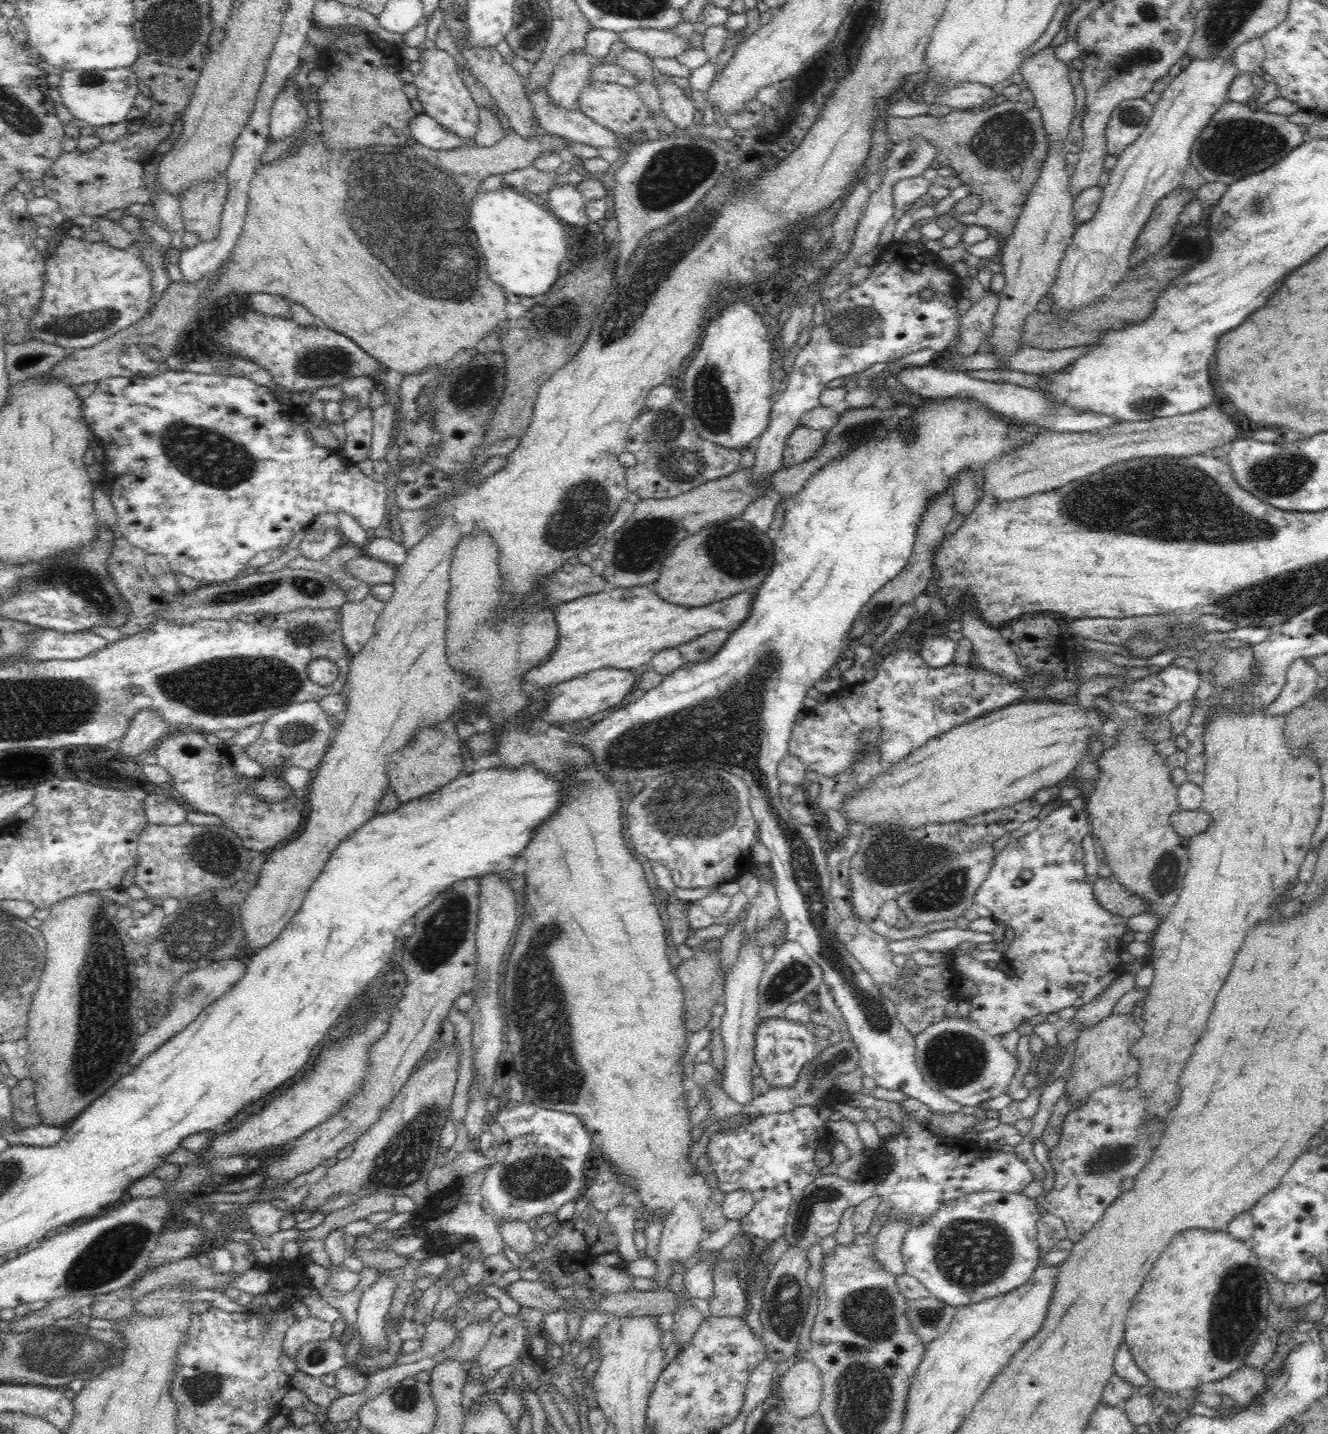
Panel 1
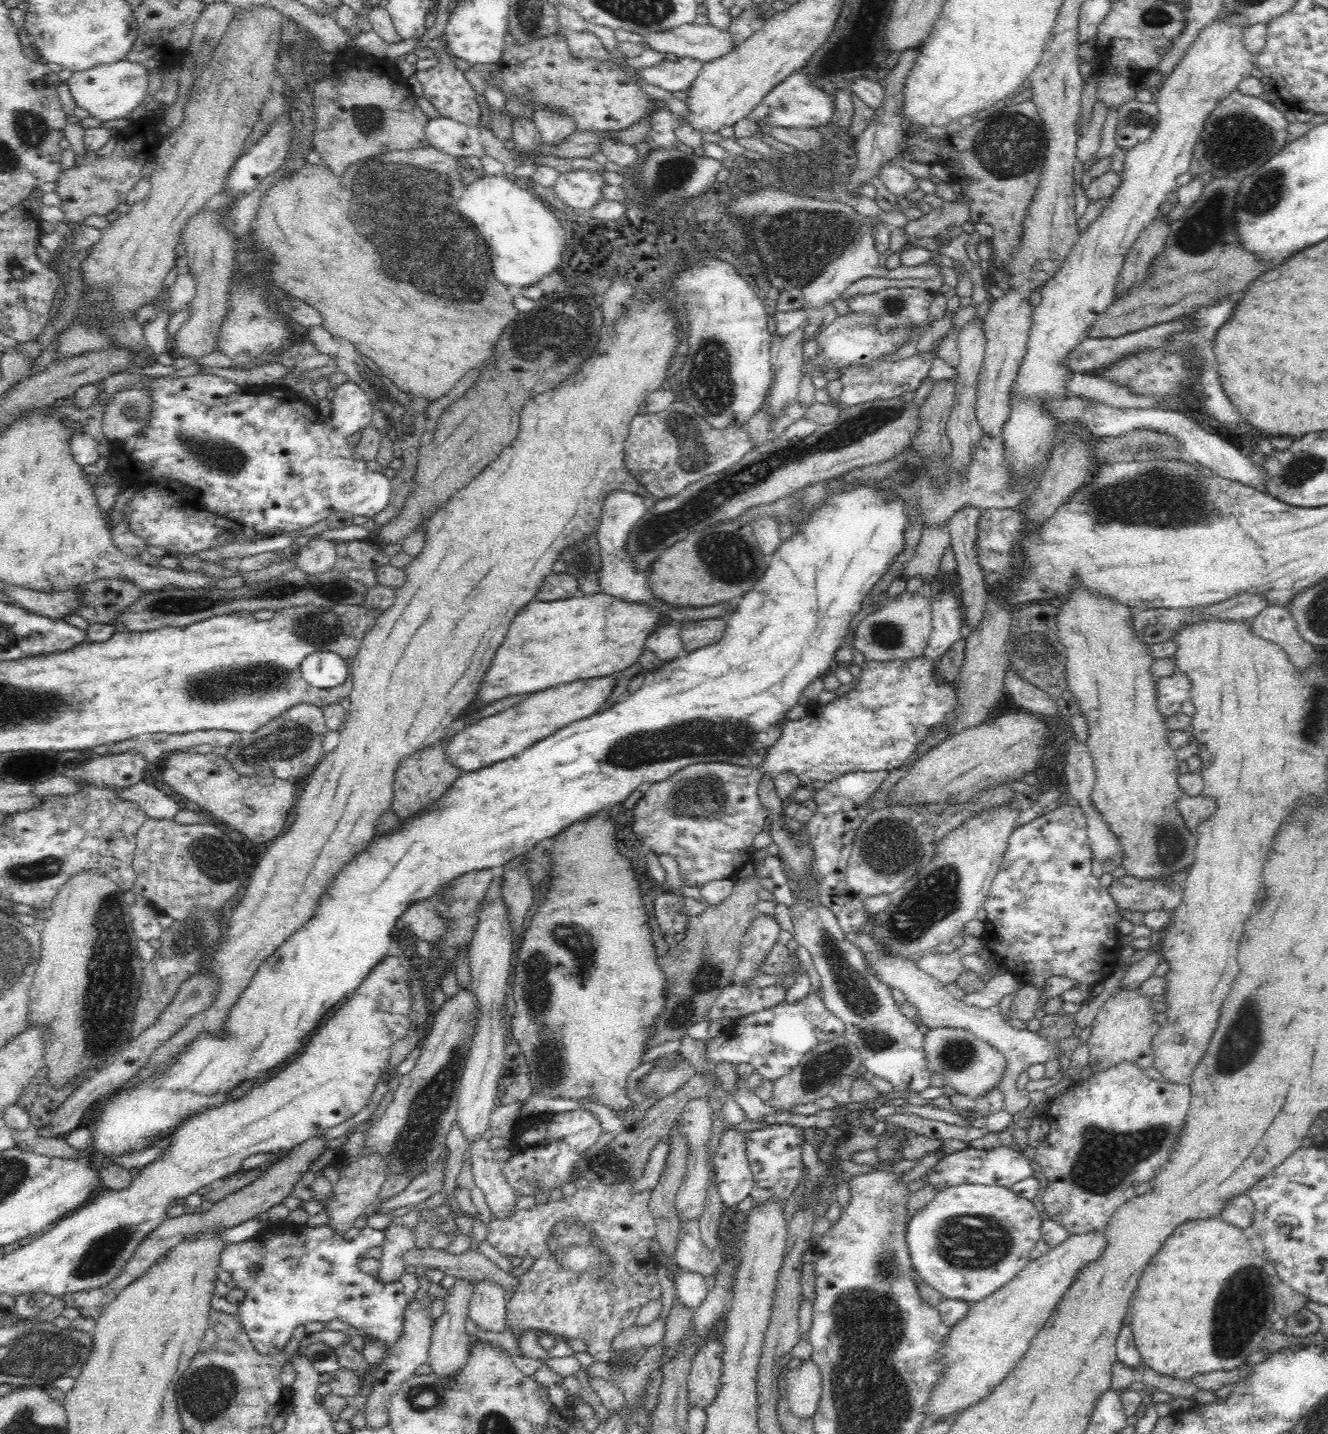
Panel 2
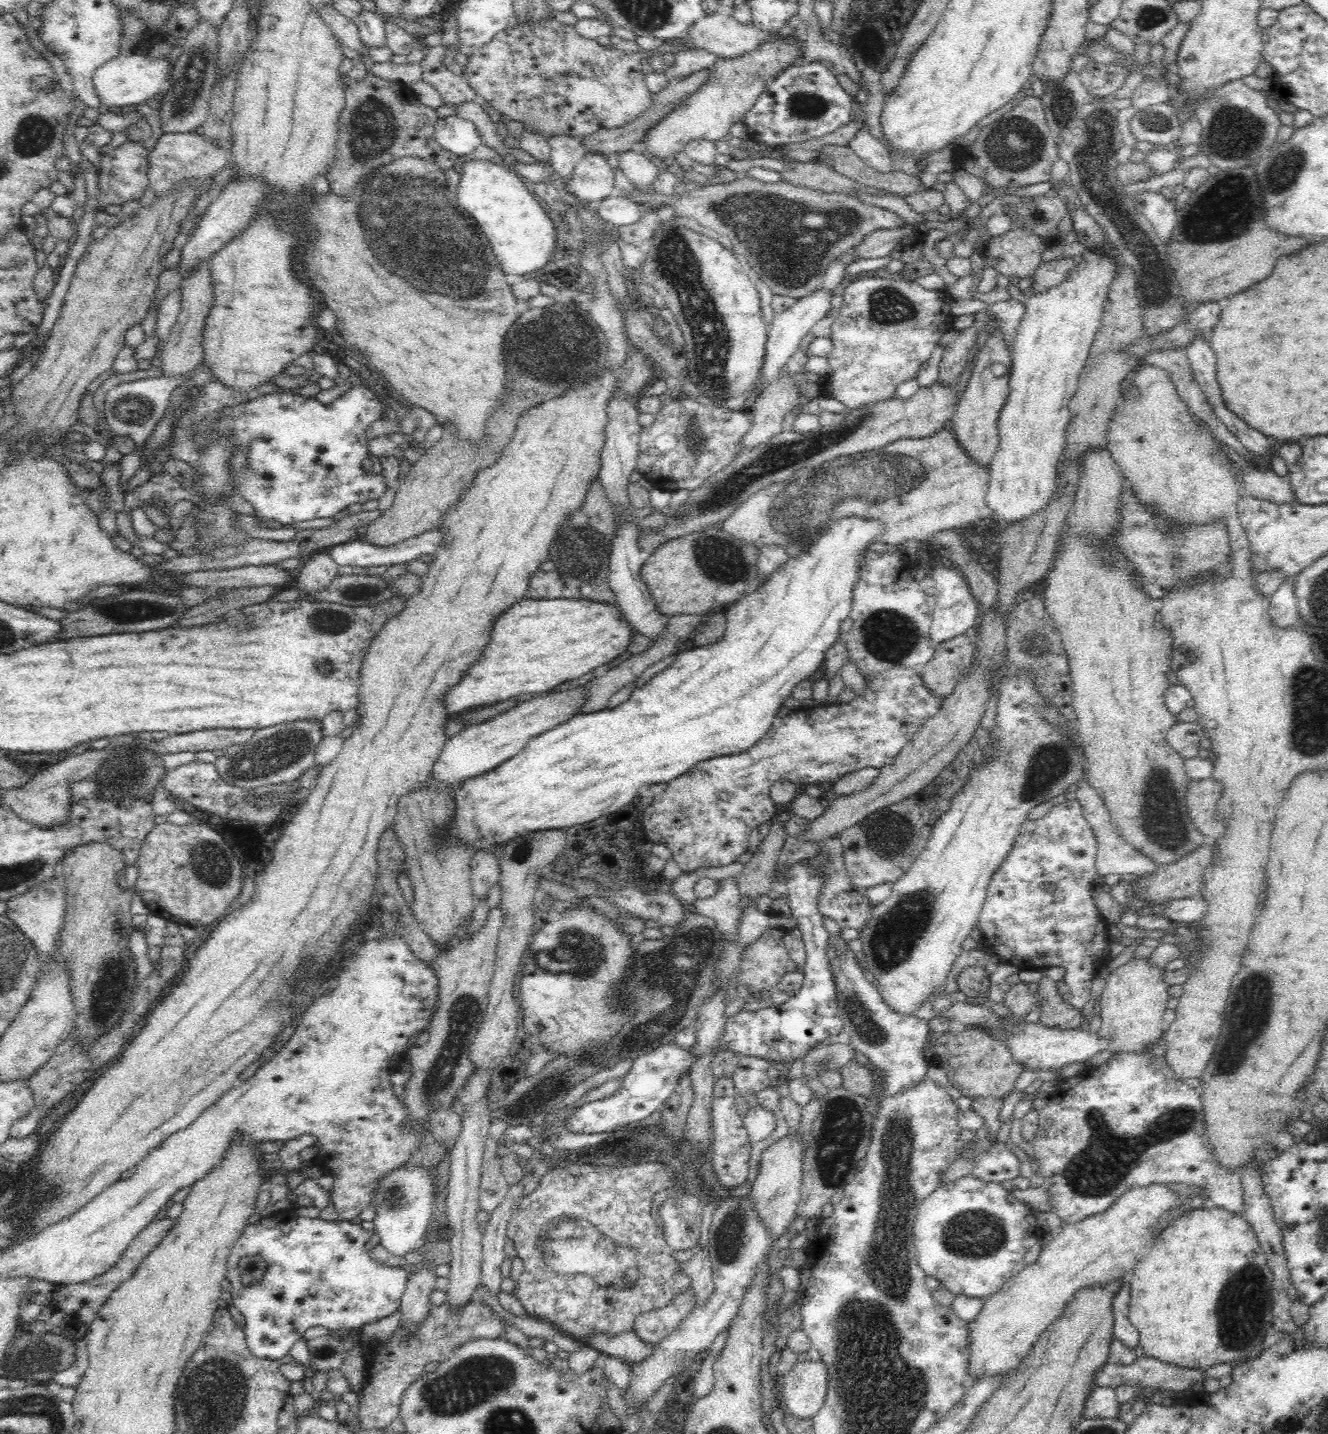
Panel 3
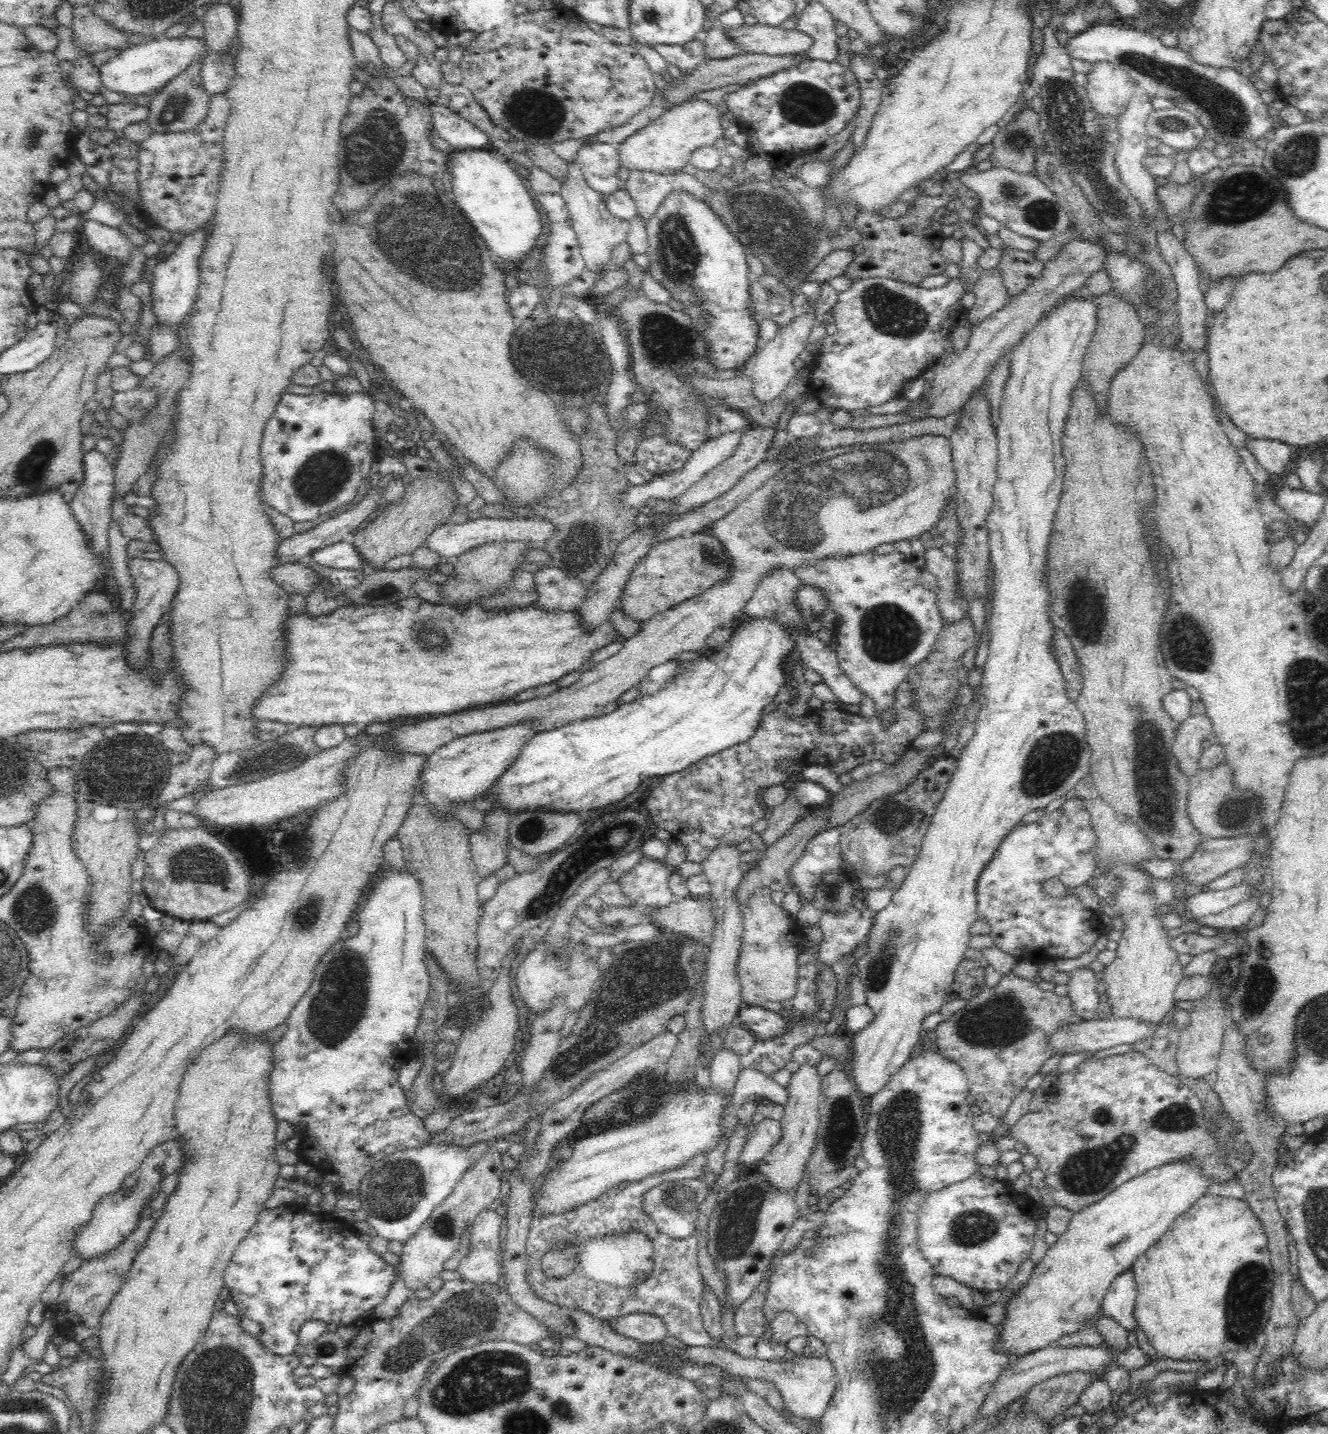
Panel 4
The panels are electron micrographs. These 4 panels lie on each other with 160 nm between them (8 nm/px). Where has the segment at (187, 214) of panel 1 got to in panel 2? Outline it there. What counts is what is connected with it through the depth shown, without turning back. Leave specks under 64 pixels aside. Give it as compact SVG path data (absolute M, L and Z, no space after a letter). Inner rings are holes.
M200 210L185 224L180 242L185 245L188 271L196 281L196 292L186 304L188 318L171 338L169 352L173 357L197 359L217 350L218 330L228 307L230 280L234 273L235 240L218 219L216 210Z

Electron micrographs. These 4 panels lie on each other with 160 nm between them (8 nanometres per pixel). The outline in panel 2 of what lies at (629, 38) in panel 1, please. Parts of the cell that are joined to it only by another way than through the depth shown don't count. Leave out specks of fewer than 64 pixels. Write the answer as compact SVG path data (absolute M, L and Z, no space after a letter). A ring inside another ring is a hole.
M694 22L664 32L648 33L645 34L644 44L658 52L672 52L677 57L686 56L702 63L724 56L738 45L727 29L710 22Z

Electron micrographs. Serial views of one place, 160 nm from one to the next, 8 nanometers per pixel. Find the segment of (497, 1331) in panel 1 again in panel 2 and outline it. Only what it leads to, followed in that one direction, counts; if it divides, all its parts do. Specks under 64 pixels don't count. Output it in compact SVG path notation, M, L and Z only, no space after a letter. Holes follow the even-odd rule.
M592 1180L586 1188L576 1188L576 1192L560 1199L548 1198L545 1203L536 1203L531 1208L518 1209L511 1216L494 1219L486 1228L488 1242L501 1254L526 1257L531 1256L532 1264L518 1277L518 1288L507 1302L506 1326L512 1334L519 1336L525 1330L554 1335L557 1339L564 1338L582 1340L587 1351L596 1361L608 1361L613 1357L612 1341L626 1328L634 1326L642 1308L652 1300L660 1300L661 1287L656 1270L658 1260L650 1250L650 1242L656 1239L657 1226L650 1212L649 1200L652 1190L633 1190L634 1183L602 1184L600 1180ZM576 1216L584 1226L590 1226L594 1234L604 1244L604 1252L612 1256L614 1268L610 1274L594 1276L588 1272L566 1272L560 1268L560 1262L552 1252L558 1246L558 1228L566 1226L566 1220Z

